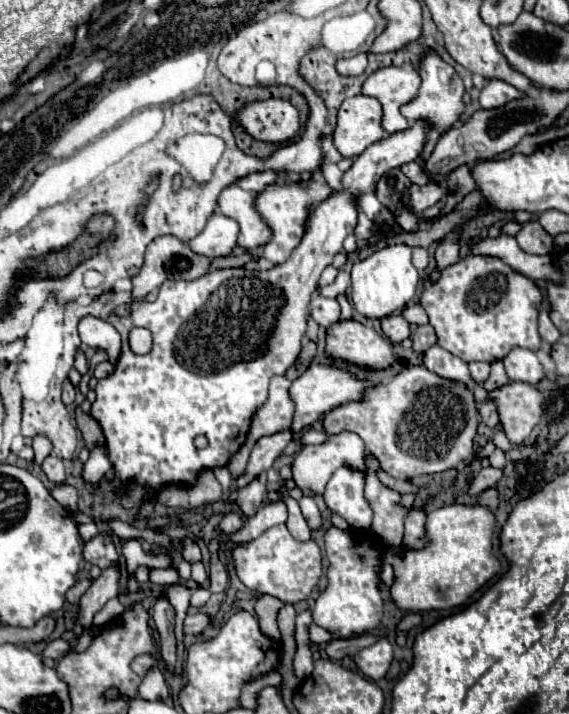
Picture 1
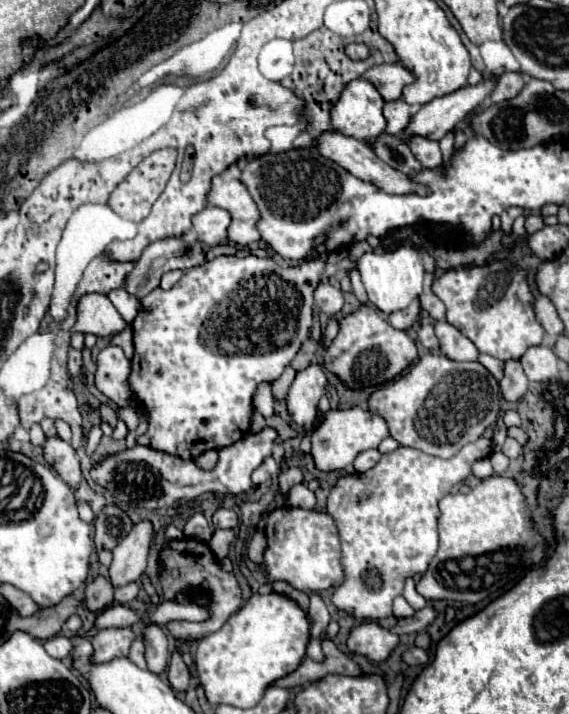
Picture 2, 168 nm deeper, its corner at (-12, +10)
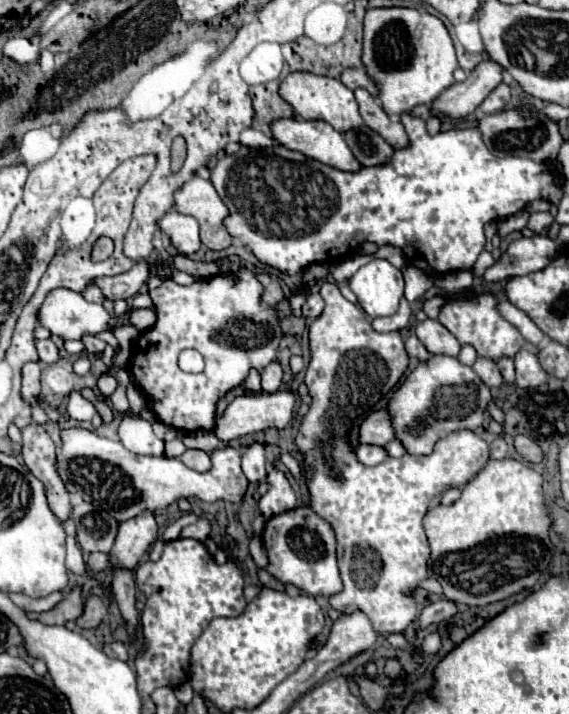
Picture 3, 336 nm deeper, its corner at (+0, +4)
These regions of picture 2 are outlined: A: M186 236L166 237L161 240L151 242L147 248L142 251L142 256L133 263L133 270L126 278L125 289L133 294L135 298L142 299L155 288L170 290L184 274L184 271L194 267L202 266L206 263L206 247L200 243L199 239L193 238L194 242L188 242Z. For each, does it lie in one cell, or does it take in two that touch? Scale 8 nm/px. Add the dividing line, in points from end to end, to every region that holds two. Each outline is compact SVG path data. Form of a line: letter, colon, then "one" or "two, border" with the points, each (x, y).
A: two, border (183, 271), (180, 269), (167, 271), (160, 278), (159, 286)

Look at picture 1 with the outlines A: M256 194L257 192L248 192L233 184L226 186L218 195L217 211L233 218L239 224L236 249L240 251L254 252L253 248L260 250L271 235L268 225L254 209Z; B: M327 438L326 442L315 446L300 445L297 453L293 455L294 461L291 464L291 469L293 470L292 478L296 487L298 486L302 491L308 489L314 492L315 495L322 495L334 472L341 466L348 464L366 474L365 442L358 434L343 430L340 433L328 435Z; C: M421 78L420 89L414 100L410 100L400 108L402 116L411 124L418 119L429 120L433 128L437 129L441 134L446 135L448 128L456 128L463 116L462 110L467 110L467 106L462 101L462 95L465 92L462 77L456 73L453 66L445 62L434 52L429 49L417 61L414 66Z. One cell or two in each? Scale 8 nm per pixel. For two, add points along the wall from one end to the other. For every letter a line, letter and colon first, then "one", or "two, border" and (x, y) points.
A: one
B: one
C: one

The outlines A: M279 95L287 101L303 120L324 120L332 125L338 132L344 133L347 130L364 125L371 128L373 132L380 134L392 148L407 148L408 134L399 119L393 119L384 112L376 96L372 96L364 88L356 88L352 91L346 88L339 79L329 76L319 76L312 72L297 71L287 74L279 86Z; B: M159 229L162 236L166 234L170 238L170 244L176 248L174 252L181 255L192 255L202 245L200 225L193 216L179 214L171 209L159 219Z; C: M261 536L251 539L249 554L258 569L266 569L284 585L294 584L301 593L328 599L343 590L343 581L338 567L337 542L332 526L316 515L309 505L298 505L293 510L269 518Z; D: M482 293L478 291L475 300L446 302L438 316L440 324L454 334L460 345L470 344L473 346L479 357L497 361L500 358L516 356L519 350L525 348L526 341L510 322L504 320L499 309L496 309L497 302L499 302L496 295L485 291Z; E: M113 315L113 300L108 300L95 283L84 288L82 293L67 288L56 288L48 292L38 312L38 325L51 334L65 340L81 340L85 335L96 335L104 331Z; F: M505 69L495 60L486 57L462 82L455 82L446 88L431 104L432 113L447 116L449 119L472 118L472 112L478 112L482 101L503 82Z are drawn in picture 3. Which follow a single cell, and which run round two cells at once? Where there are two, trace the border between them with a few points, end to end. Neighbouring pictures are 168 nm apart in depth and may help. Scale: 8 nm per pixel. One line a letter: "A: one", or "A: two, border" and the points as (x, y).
A: two, border (354, 91), (353, 95), (358, 104), (358, 113), (363, 122)
B: one
C: two, border (261, 536), (261, 542), (268, 558), (266, 568)
D: one
E: two, border (81, 293), (88, 301), (100, 303), (111, 315)
F: one

